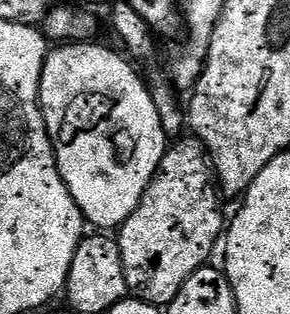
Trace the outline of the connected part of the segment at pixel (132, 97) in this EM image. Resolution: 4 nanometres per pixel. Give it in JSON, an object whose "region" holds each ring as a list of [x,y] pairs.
{"region":[[[63,43],[58,47],[52,48],[47,54],[43,70],[41,71],[41,83],[39,84],[39,106],[43,112],[45,119],[45,127],[47,134],[51,136],[51,145],[55,148],[55,162],[59,168],[61,179],[65,183],[65,187],[69,187],[69,195],[73,195],[73,199],[77,203],[77,207],[83,212],[84,222],[88,226],[94,227],[99,231],[115,231],[120,225],[123,225],[129,219],[129,215],[133,215],[133,211],[137,207],[137,203],[141,203],[141,199],[145,195],[145,191],[149,187],[149,183],[155,178],[155,174],[159,171],[161,159],[167,153],[169,148],[169,139],[165,135],[165,131],[161,127],[161,119],[157,115],[157,107],[153,107],[153,99],[151,98],[151,90],[148,82],[142,81],[135,74],[136,66],[122,52],[114,53],[111,49],[106,49],[98,43]]]}

